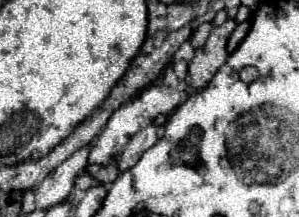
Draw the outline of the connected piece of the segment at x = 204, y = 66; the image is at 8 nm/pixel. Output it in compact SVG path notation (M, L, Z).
M228 18L220 26L214 26L206 44L194 52L189 62L189 84L195 89L200 89L208 84L214 72L226 62L226 38L238 26L236 18Z

